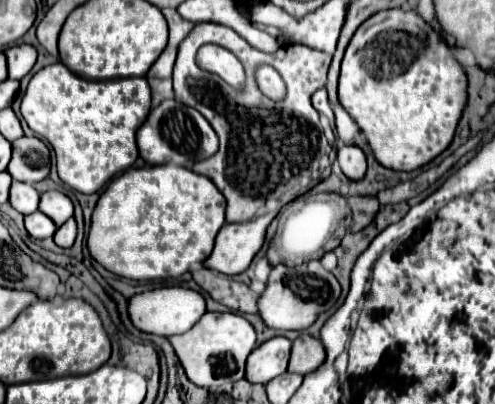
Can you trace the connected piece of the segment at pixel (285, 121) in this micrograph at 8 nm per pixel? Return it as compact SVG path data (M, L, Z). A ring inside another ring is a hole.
M212 21L196 23L196 29L192 29L192 33L188 33L188 37L180 43L174 65L174 95L184 105L204 113L220 137L218 153L210 159L198 161L194 171L200 175L210 173L212 183L226 197L228 223L250 221L280 183L288 187L288 199L296 199L310 191L316 181L320 181L320 171L330 165L328 141L318 121L320 115L316 109L312 109L310 97L316 89L326 85L330 61L332 55L296 43L282 45L276 53L262 53L242 39L234 29ZM204 43L223 46L242 61L248 77L244 93L232 89L226 81L216 81L212 73L206 73L196 65L196 51ZM258 65L270 65L280 71L288 87L286 99L272 101L264 97L254 83L254 69L258 69Z

